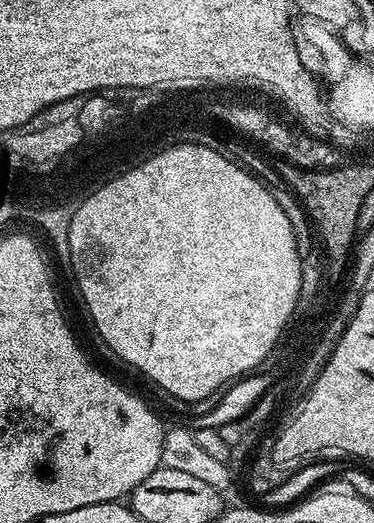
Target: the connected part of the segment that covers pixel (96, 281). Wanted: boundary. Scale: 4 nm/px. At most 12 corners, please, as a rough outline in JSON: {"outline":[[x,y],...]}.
{"outline":[[176,143],[97,186],[70,270],[103,343],[195,403],[295,299],[251,171]]}

